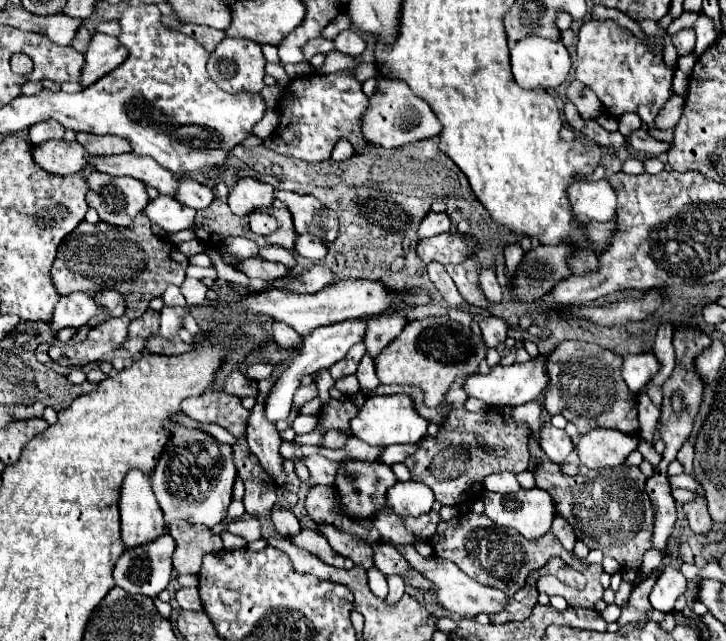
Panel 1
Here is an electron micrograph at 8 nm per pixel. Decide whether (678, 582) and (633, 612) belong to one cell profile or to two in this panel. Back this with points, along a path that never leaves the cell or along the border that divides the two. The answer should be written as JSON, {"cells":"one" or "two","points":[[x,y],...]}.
{"cells":"two","points":[[653,609],[653,606],[650,602],[650,592],[652,592],[654,586],[656,585],[658,576],[660,576],[661,569]]}

